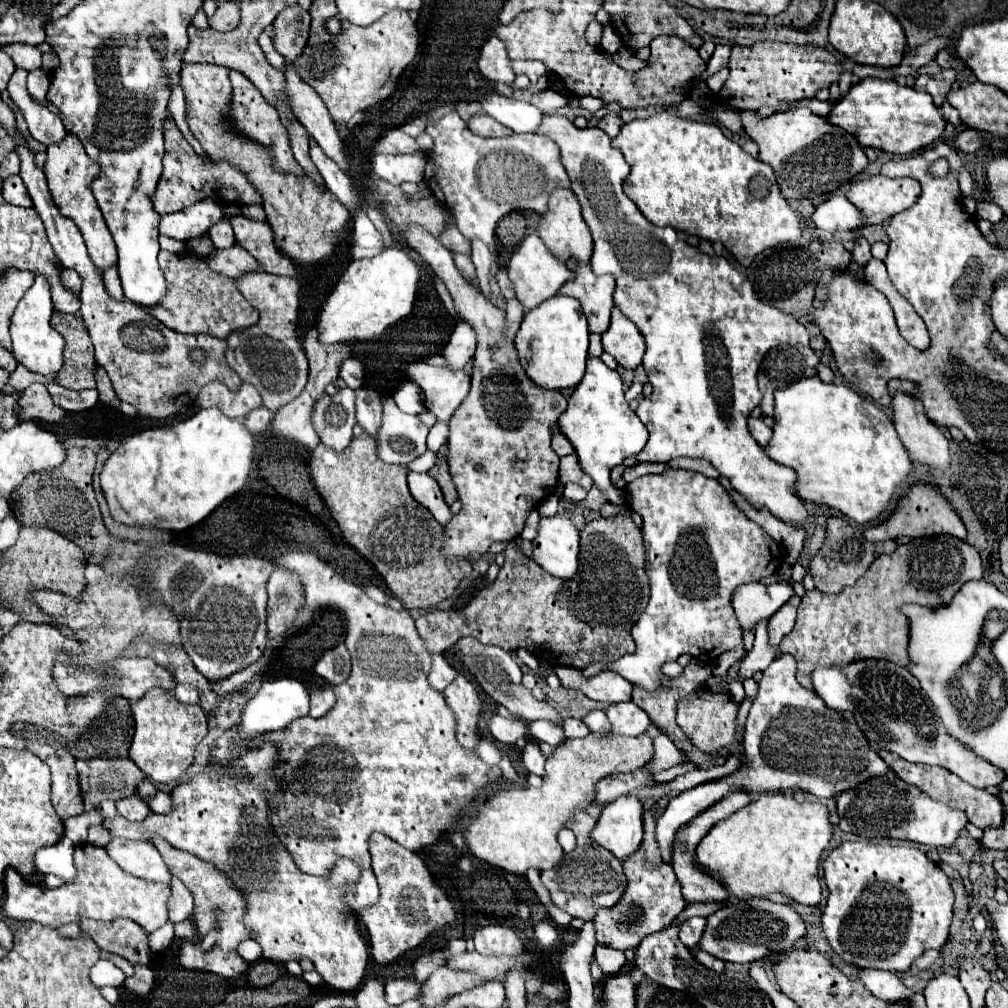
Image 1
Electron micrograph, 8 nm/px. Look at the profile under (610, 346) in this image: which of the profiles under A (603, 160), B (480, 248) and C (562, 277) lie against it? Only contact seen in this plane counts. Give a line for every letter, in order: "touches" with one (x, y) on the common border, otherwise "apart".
A: touches (635, 327)
B: apart
C: apart

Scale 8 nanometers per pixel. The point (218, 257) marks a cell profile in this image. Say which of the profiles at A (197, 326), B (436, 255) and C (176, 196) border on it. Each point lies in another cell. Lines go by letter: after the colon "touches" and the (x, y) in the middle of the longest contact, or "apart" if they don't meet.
A: touches (216, 271)
B: apart
C: apart

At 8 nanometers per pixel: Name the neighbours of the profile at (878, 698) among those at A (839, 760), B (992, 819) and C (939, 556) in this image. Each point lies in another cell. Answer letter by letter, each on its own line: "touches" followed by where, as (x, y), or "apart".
A: touches (825, 702)
B: touches (933, 765)
C: touches (850, 663)

